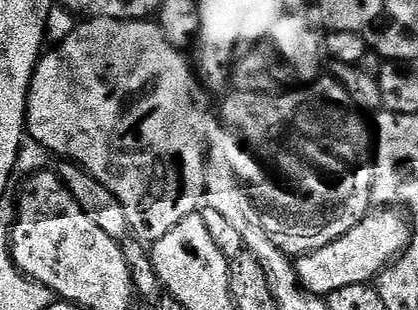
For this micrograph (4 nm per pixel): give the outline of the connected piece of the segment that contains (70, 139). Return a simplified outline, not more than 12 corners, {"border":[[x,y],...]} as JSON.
{"border":[[147,20],[40,55],[26,131],[165,238],[203,204],[193,72]]}

